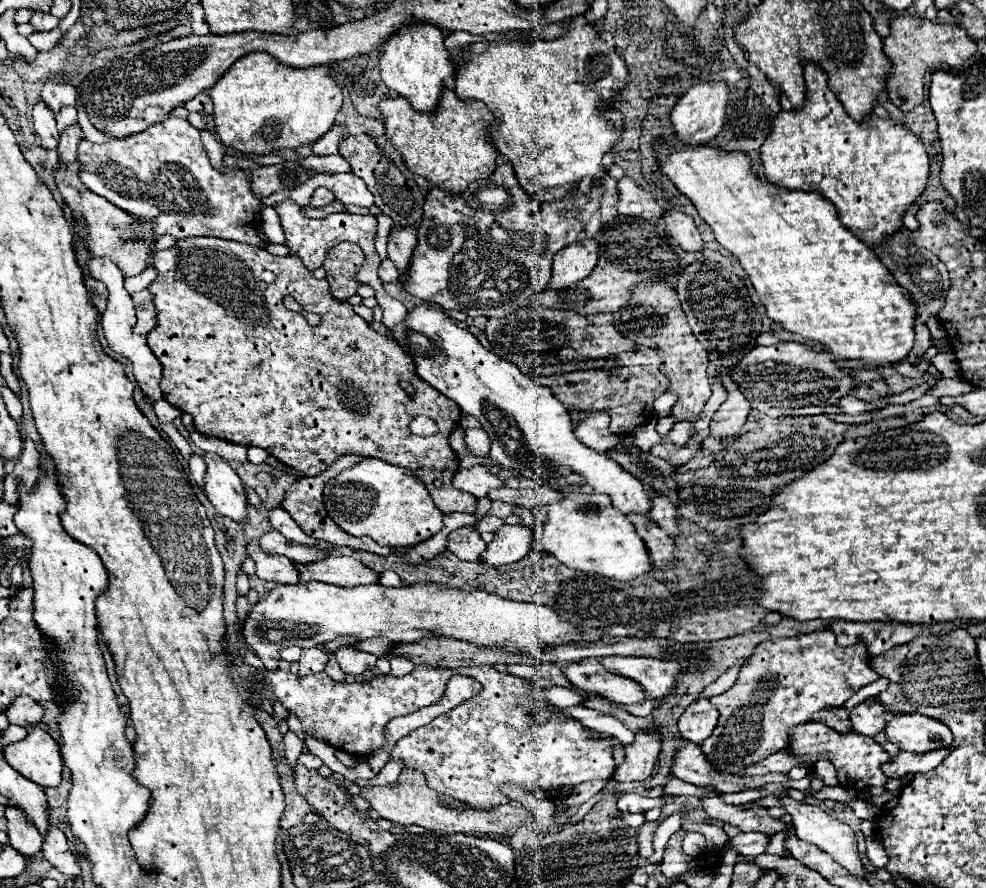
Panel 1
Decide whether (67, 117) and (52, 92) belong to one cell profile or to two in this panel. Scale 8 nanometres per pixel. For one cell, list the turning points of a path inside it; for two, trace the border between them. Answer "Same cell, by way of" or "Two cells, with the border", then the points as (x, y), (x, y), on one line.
Two cells, with the border (55, 114), (60, 114), (60, 111), (63, 110), (64, 107), (76, 106)

